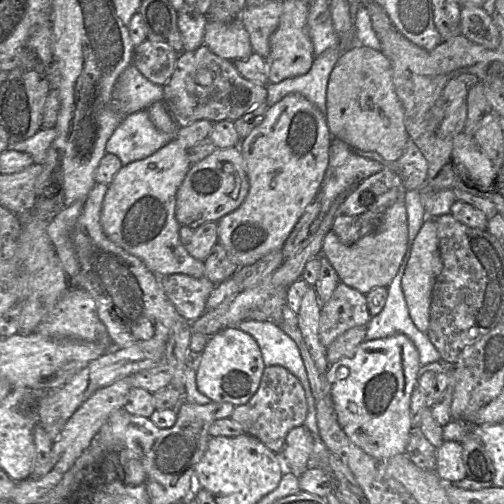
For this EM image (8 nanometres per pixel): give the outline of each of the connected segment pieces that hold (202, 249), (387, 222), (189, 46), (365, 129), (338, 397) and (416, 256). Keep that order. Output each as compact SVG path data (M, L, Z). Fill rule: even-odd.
M206 222L196 228L180 225L179 236L187 252L204 261L218 242L218 223Z
M396 202L382 215L378 227L351 245L344 245L330 230L323 239L322 252L338 274L340 282L366 295L375 287L388 287L397 274L408 241L408 220L404 202Z
M184 2L177 12L177 25L182 36L183 52L193 51L203 45L207 14L200 14Z
M354 43L343 51L329 77L326 108L326 121L333 138L344 141L350 148L377 152L388 161L396 161L403 154L409 139L404 109L392 81L391 63L380 50Z
M395 334L363 341L353 356L331 364L325 373L337 421L350 440L368 455L388 460L406 453L412 430L410 396L417 385L419 352L409 337Z
M427 216L412 243L401 281L409 315L415 326L426 334L430 323L432 289L441 270L442 260L436 224L433 218Z

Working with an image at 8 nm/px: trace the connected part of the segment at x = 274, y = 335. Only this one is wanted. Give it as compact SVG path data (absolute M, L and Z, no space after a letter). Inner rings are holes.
M247 319L239 323L237 327L256 340L266 367L283 366L299 379L304 388L308 405L308 412L303 425L315 437L319 437L315 401L305 365L295 341L278 324L272 322Z

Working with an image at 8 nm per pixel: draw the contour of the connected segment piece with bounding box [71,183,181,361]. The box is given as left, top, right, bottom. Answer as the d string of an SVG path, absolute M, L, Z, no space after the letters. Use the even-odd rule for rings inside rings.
M96 183L93 186L75 224L73 243L80 269L78 274L71 279L71 287L84 289L94 298L98 317L106 326L115 348L138 346L144 351L147 358L163 358L165 361L169 332L181 315L164 293L160 277L150 271L141 259L116 245L103 232L100 216L107 190L108 185L106 184Z

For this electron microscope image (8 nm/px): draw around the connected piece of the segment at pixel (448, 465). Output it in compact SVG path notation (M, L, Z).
M444 441L436 449L436 474L445 483L454 483L466 478L466 471L462 458L461 443Z

